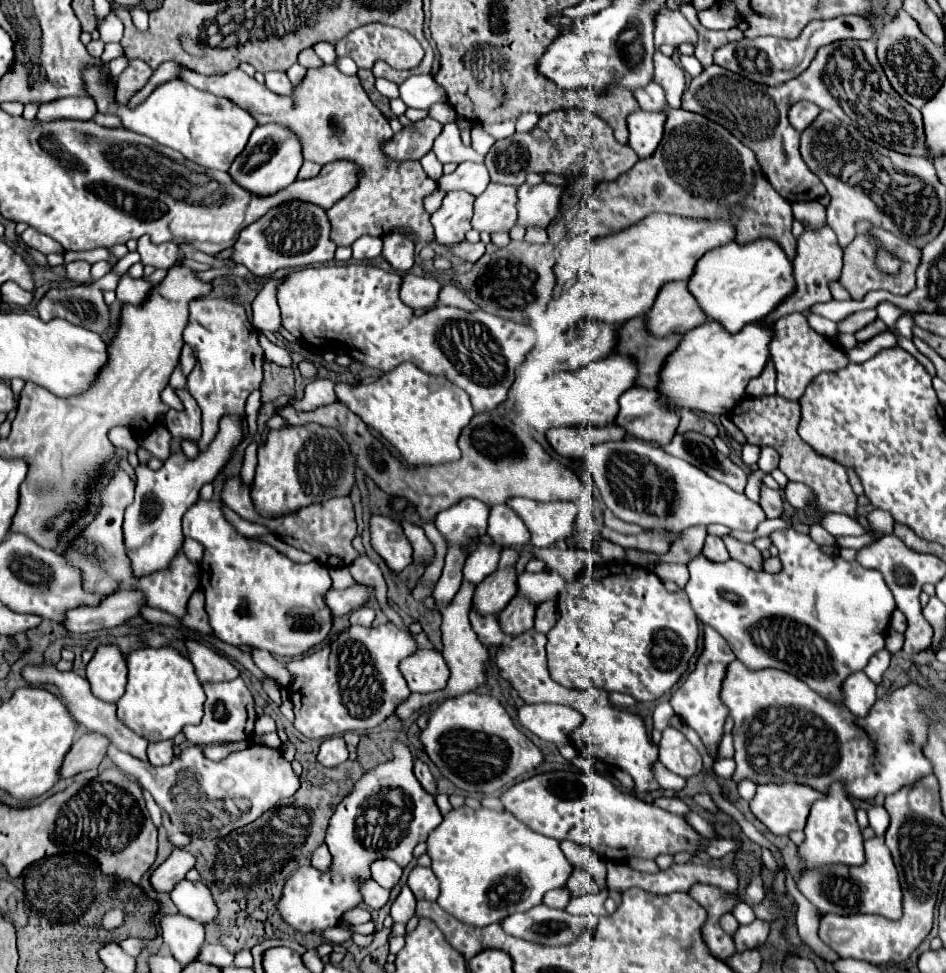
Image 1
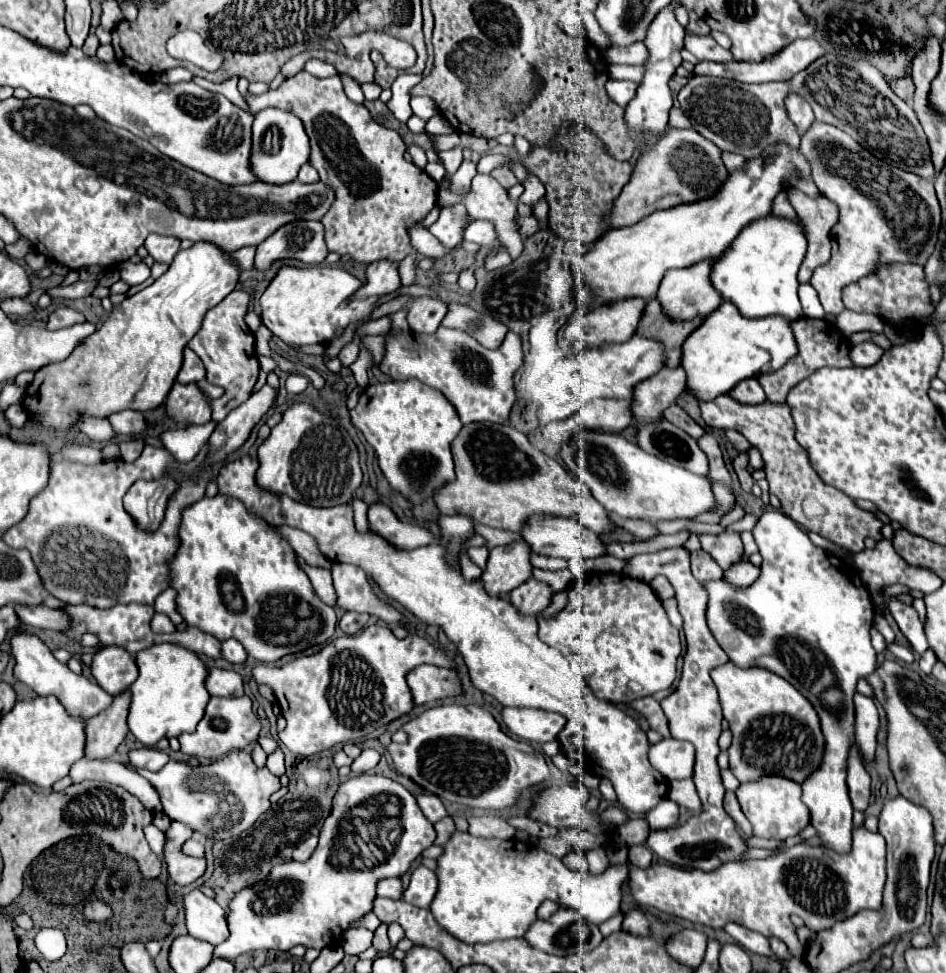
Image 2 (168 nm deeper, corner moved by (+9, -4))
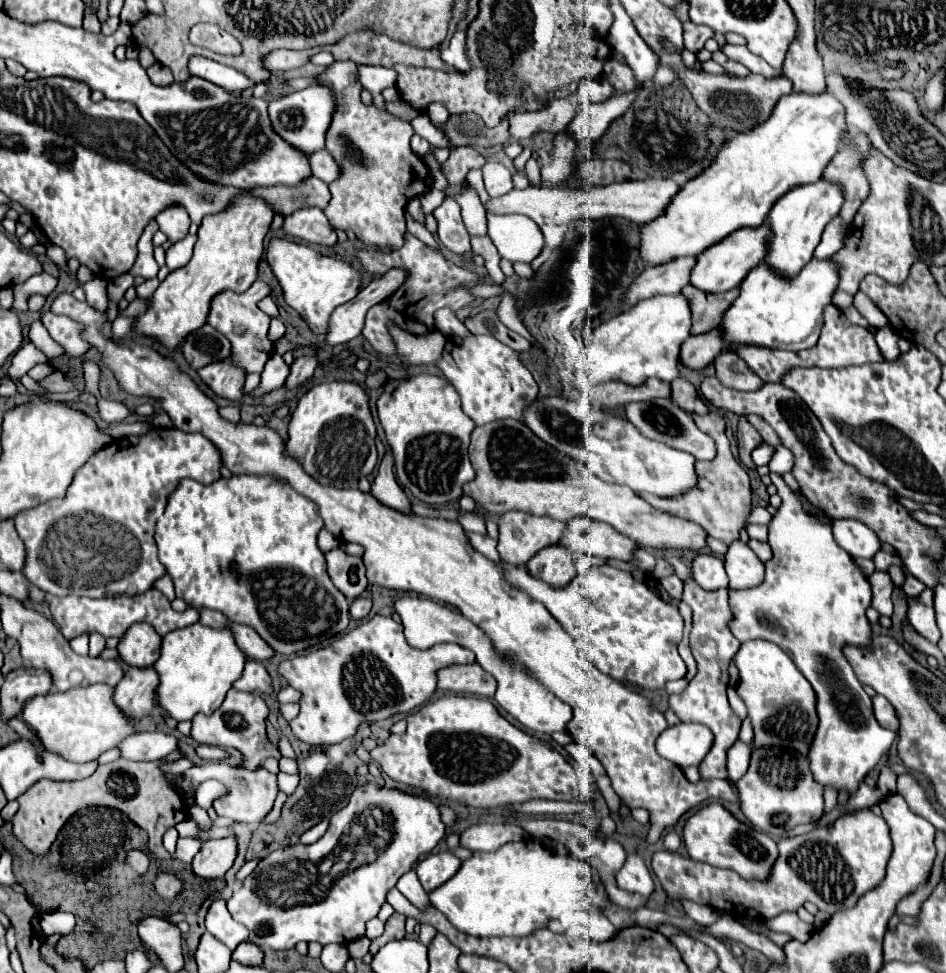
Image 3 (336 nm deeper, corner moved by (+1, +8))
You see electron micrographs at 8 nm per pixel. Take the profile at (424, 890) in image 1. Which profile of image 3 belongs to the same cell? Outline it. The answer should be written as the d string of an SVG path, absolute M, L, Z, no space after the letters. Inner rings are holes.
M443 852L443 854L425 856L417 864L415 872L417 872L417 878L423 884L423 888L427 892L431 892L431 890L439 888L441 884L445 884L449 878L453 878L459 868L461 868L461 860L451 852Z

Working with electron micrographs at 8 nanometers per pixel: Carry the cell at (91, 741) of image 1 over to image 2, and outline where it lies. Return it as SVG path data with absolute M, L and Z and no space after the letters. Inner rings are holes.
M123 692L121 696L113 698L111 708L93 716L85 726L85 758L89 760L103 760L109 758L117 746L125 740L127 734L127 708L129 696Z

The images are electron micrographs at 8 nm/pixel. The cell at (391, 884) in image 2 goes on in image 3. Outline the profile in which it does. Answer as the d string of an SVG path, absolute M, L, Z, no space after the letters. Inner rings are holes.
M411 870L411 872L407 872L407 874L401 876L401 880L397 882L397 890L399 890L411 904L415 904L419 910L427 910L427 908L431 906L429 896L427 896L427 892L423 890L423 886L419 884L415 870Z

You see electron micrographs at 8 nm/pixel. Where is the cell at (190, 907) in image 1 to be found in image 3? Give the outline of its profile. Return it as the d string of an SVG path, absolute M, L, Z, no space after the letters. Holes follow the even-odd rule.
M215 900L211 904L207 918L205 918L205 926L207 926L207 932L213 934L219 942L223 942L231 952L249 938L247 928L243 928L243 926L239 926L239 922L231 920L225 900Z

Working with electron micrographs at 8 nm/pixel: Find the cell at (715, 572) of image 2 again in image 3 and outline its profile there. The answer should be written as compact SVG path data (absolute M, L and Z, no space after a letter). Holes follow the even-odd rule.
M701 552L693 564L693 578L695 582L703 588L703 590L719 590L719 588L727 588L727 572L723 562L707 552Z

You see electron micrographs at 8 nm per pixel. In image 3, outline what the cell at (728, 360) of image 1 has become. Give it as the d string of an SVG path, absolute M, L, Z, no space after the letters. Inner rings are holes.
M811 258L797 276L783 276L767 264L755 266L741 284L741 294L723 316L727 344L763 344L779 350L805 350L817 344L823 328L823 310L831 304L839 284L839 264L831 258Z

